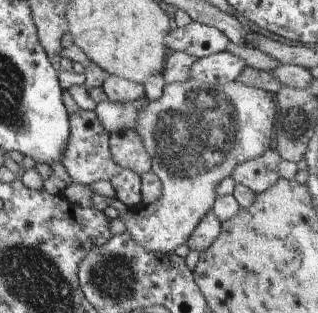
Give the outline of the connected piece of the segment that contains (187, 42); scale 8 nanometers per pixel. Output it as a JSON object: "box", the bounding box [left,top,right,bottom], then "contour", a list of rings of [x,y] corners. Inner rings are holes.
{"box":[164,21,228,59],"contour":[[[196,21],[171,29],[168,36],[164,36],[170,52],[188,52],[197,59],[226,51],[228,42],[226,34],[219,29]]]}

